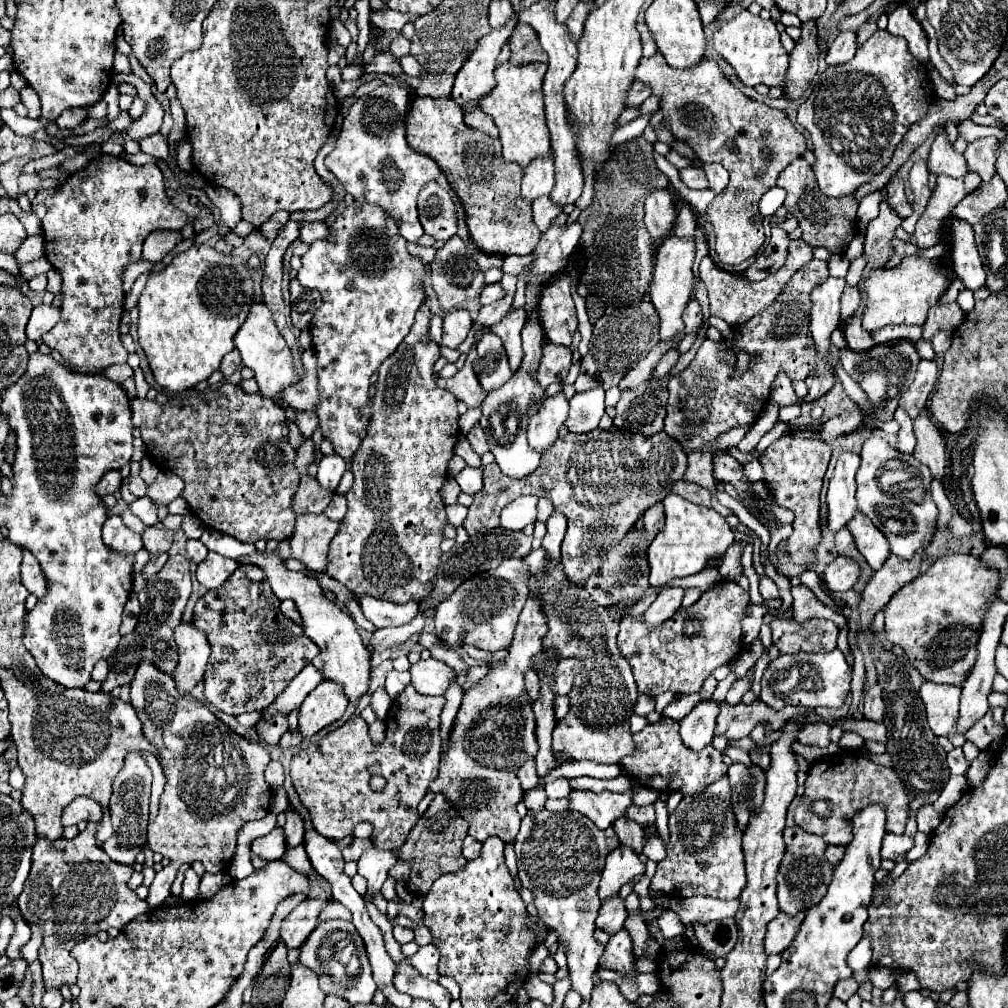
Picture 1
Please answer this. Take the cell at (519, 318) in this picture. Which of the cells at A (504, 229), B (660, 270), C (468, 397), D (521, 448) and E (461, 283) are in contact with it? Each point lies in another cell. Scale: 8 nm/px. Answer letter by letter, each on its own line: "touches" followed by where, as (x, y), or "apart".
A: apart
B: apart
C: apart
D: touches (521, 343)
E: apart

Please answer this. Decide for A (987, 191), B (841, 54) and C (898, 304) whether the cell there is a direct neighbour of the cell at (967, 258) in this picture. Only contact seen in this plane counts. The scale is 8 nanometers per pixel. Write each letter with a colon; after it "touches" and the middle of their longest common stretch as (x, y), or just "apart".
A: touches (963, 220)
B: apart
C: touches (950, 267)

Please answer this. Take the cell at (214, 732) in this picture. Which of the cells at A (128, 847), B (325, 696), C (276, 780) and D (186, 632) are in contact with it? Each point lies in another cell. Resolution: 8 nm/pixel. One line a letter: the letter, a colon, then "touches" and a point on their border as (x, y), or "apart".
A: touches (146, 831)
B: apart
C: touches (265, 777)
D: touches (178, 689)

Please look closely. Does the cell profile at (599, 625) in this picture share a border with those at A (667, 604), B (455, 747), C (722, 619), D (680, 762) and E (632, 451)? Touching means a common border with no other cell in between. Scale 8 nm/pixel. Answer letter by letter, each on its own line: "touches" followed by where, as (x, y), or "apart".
A: apart
B: touches (546, 626)
C: touches (626, 659)
D: touches (635, 752)
E: touches (567, 576)

